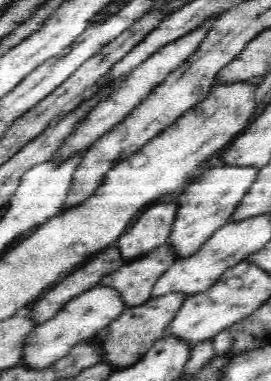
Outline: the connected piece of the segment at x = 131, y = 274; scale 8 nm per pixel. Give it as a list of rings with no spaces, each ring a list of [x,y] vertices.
[[[167,244],[154,248],[146,255],[126,262],[119,270],[114,273],[106,274],[99,281],[100,286],[115,289],[122,296],[122,301],[128,307],[136,307],[142,305],[152,299],[151,289],[154,287],[155,281],[180,257],[175,255]]]

